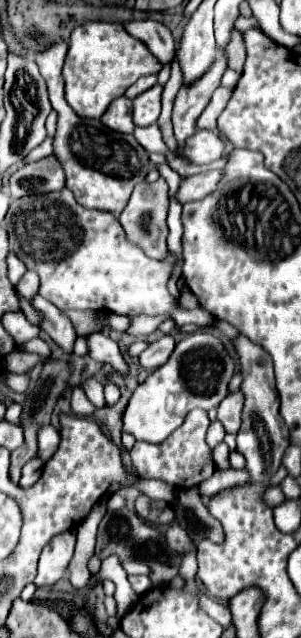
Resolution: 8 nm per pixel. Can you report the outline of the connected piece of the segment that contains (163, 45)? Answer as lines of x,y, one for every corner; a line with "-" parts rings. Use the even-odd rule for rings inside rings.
130,21
124,27
132,37
140,39
162,65
170,65
174,61
176,43
172,39
172,33
162,23
158,23
158,21

